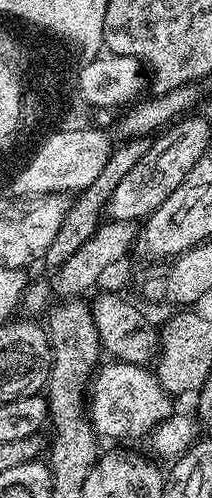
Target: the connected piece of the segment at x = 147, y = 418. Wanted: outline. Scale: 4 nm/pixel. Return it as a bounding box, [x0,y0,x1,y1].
[86,361,174,440]

